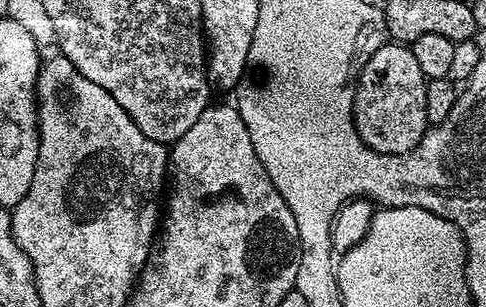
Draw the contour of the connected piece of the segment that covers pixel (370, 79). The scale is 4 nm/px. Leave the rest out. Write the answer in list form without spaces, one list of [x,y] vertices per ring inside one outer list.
[[[397,41],[383,43],[376,53],[362,66],[354,84],[354,124],[358,130],[358,136],[364,140],[373,151],[379,151],[385,155],[406,155],[426,135],[428,124],[426,122],[426,96],[427,77],[420,73],[420,64],[410,52],[409,46]]]

